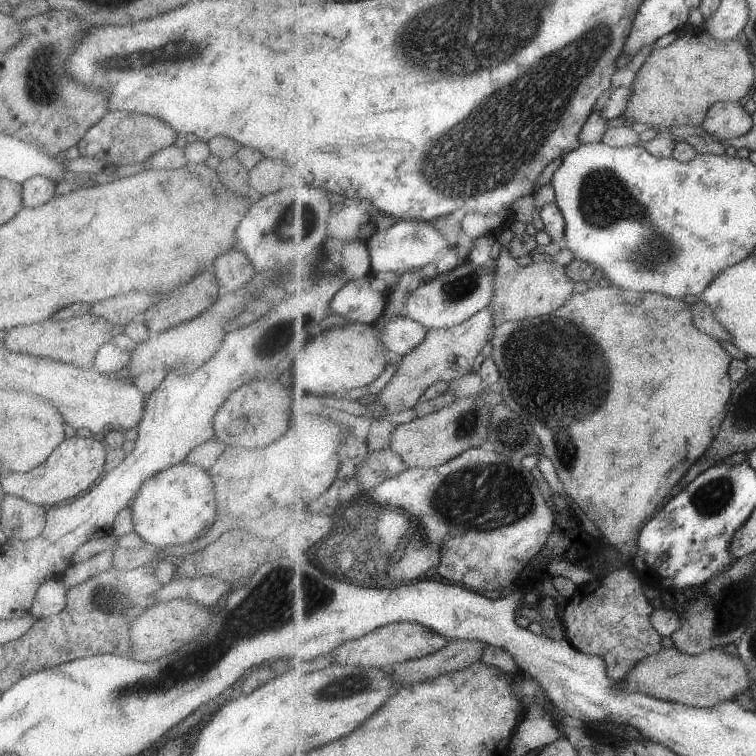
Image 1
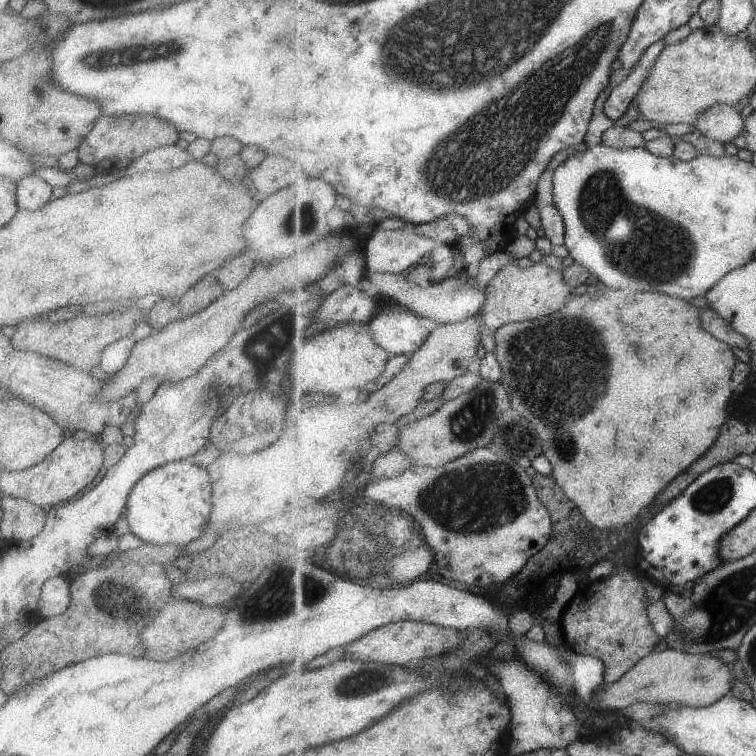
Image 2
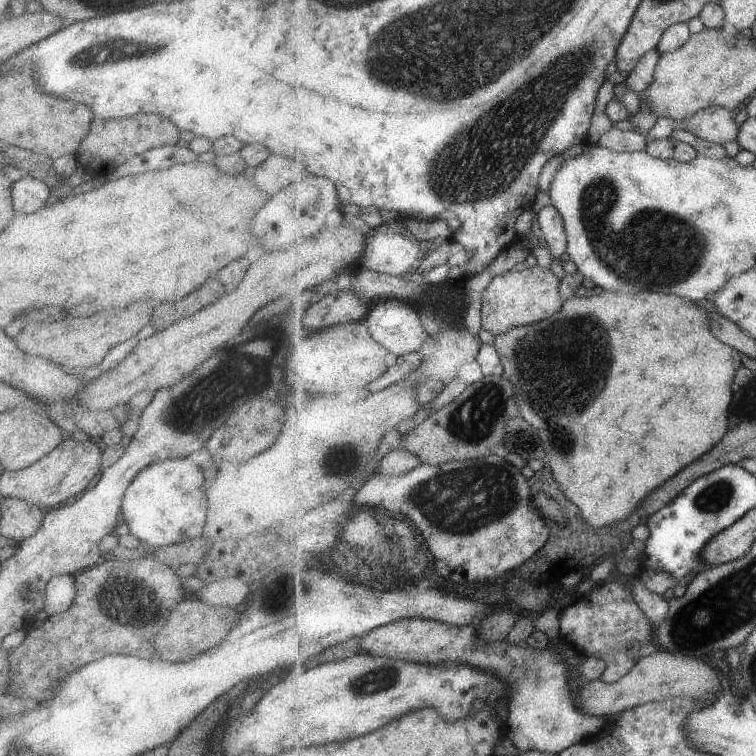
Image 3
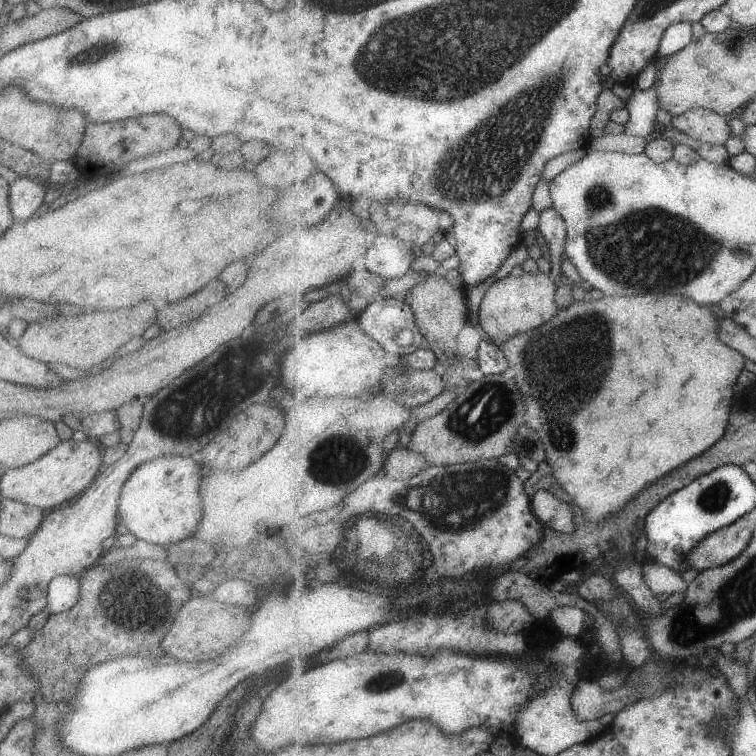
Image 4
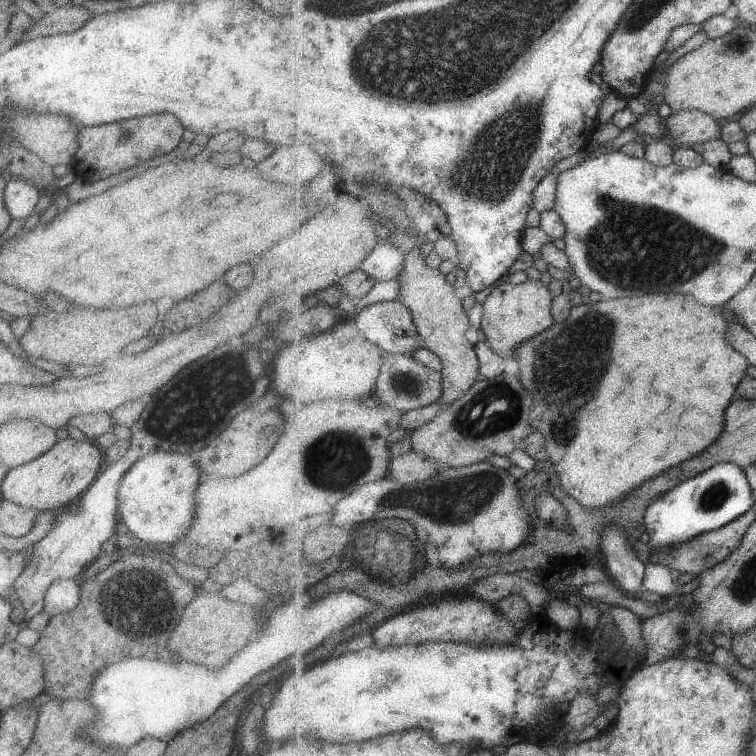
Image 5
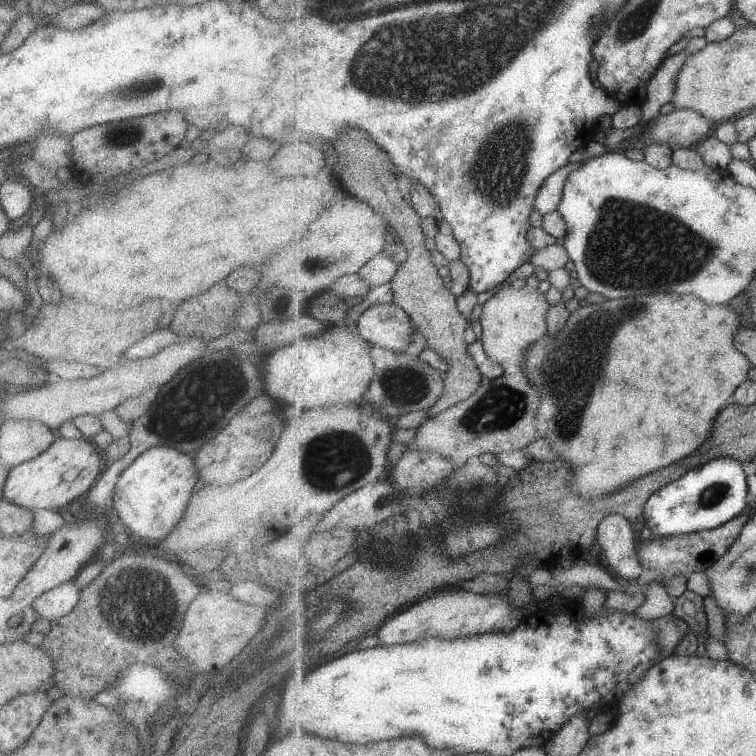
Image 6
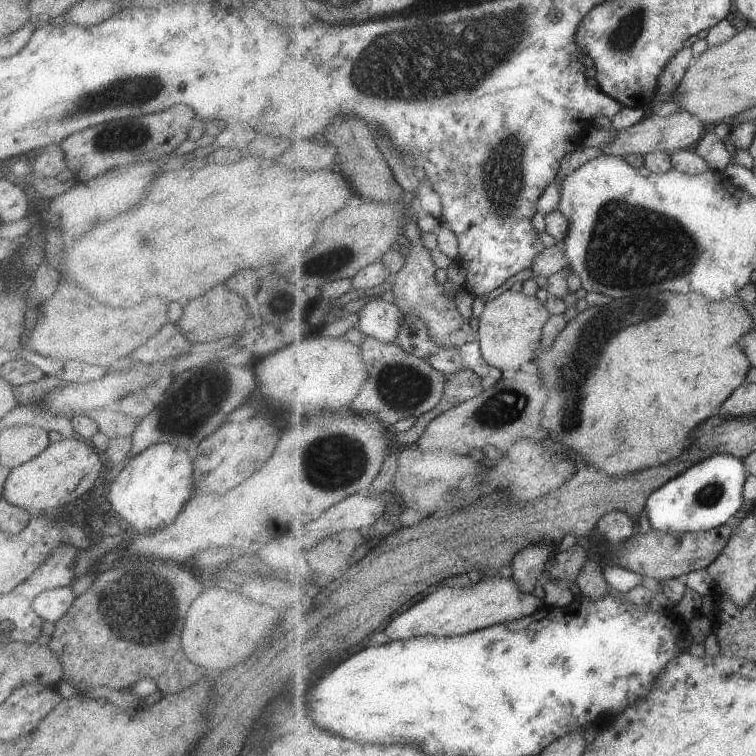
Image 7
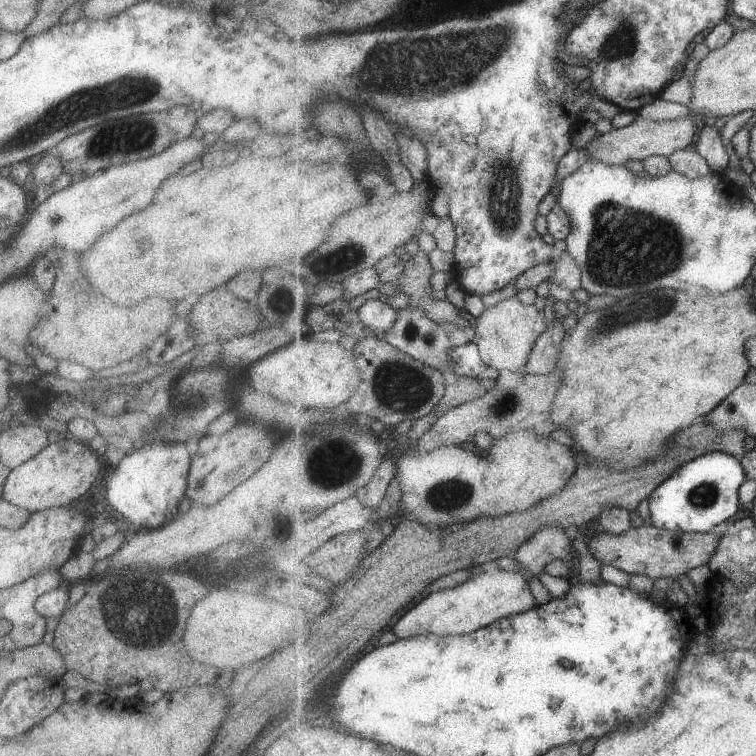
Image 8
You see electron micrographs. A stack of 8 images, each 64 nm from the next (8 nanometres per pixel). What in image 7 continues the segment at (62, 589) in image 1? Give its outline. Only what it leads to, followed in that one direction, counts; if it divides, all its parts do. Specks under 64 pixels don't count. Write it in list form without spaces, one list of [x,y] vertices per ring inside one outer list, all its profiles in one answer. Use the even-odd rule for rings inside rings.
[[[71,586],[55,587],[40,592],[33,598],[32,609],[44,621],[54,623],[67,612],[74,598],[75,596],[71,591]]]

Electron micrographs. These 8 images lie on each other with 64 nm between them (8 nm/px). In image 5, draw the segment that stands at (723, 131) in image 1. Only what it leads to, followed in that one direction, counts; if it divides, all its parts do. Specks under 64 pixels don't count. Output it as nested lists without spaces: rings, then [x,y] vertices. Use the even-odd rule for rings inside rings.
[[[685,109],[674,112],[669,118],[661,119],[664,126],[669,128],[670,136],[663,136],[671,140],[675,147],[683,145],[693,146],[713,139],[720,139],[723,122],[713,115],[697,109]]]

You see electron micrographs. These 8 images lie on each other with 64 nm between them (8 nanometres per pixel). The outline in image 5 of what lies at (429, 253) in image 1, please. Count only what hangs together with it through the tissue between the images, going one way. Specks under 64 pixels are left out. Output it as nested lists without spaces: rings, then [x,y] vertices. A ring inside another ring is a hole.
[[[384,237],[369,256],[366,256],[360,264],[360,269],[364,270],[375,282],[391,280],[397,278],[406,263],[406,254],[391,240]]]

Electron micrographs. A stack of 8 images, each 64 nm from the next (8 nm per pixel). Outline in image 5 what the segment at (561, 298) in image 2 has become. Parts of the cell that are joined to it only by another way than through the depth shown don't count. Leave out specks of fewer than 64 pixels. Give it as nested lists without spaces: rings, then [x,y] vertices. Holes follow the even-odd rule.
[[[527,280],[520,285],[505,282],[493,289],[491,294],[482,303],[481,315],[482,339],[501,358],[512,358],[520,344],[549,330],[555,323],[552,313],[554,296],[550,286],[543,286],[540,281]]]

